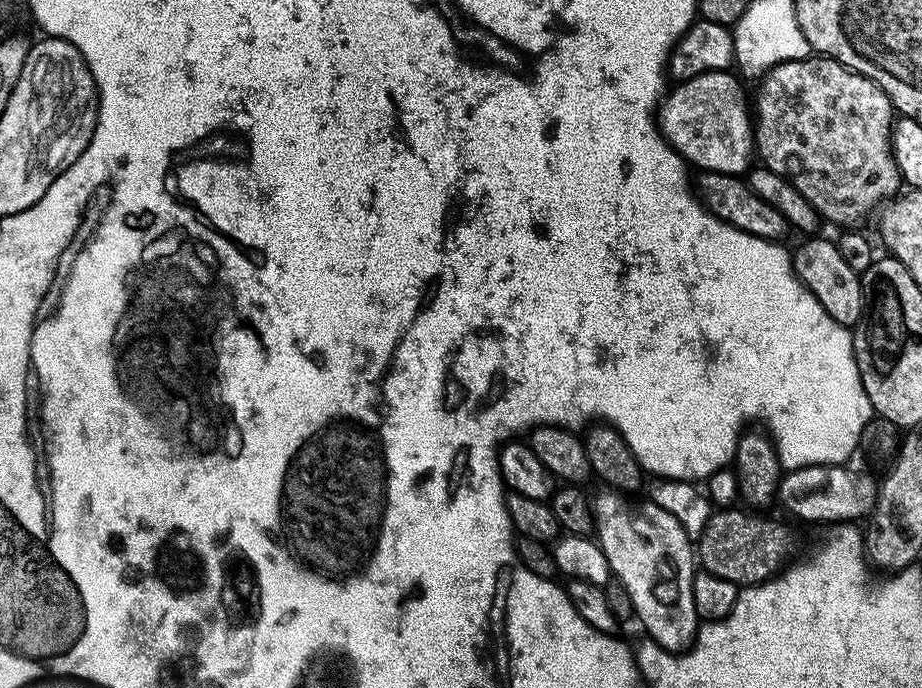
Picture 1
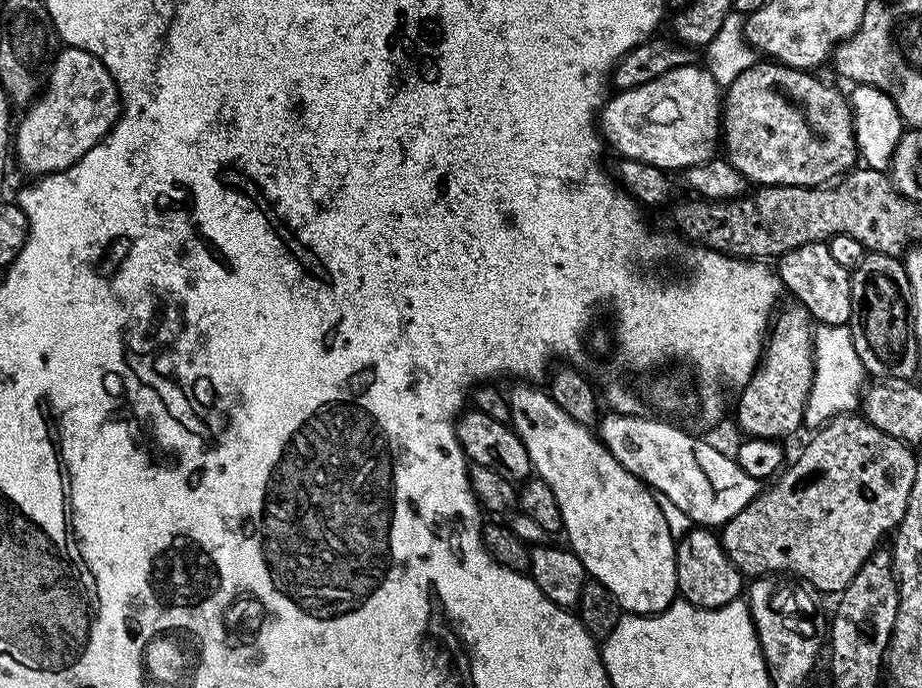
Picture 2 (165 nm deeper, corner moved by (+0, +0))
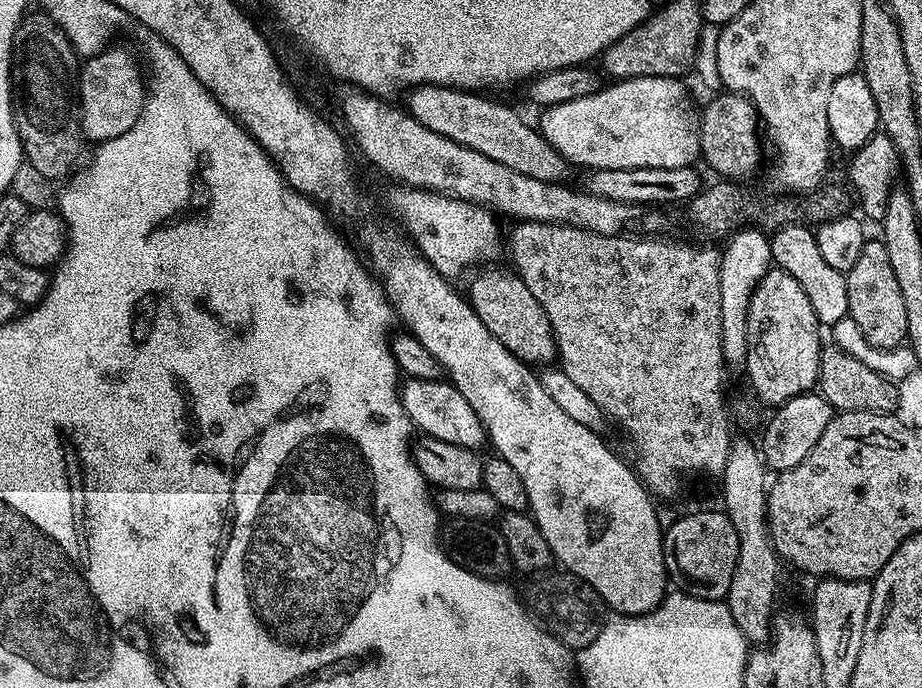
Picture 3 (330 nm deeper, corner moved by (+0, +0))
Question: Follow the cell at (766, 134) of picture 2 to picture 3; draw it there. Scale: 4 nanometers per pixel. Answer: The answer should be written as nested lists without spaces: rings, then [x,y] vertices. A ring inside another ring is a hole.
[[[721,91],[699,113],[700,156],[720,178],[748,176],[760,164],[760,140],[762,144],[762,121],[747,96],[738,92]]]

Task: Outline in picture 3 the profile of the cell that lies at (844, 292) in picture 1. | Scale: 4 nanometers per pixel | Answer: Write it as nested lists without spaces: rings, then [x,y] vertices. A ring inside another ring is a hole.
[[[797,222],[784,223],[771,233],[770,243],[772,245],[772,262],[773,265],[782,270],[786,270],[786,274],[790,274],[798,282],[798,286],[802,286],[802,290],[806,290],[806,298],[810,298],[810,306],[814,306],[814,314],[820,319],[821,325],[835,326],[841,320],[848,316],[848,278],[845,273],[834,270],[834,266],[829,266],[826,258],[822,258],[821,252],[818,251],[818,242],[816,241],[816,233],[810,227],[804,224],[796,224]]]

